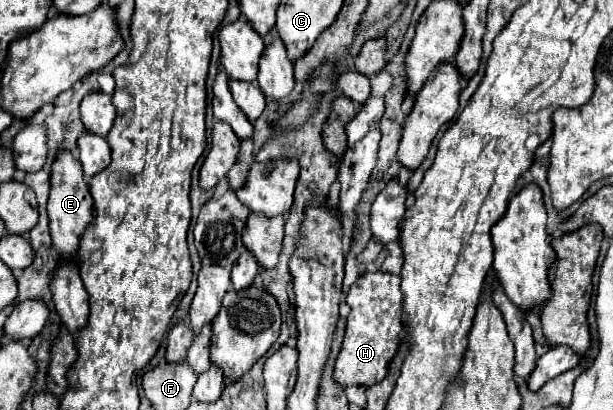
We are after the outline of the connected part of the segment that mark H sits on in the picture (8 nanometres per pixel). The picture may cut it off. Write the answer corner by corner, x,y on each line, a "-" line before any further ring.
375,271
365,273
359,277
359,281
349,289
347,293
347,305
351,307
351,313
347,317
345,337
341,351
335,359
335,383
341,387
361,385
371,387
379,383
389,369
389,363
393,355
397,353
399,339
403,333
403,321
401,321
401,277

